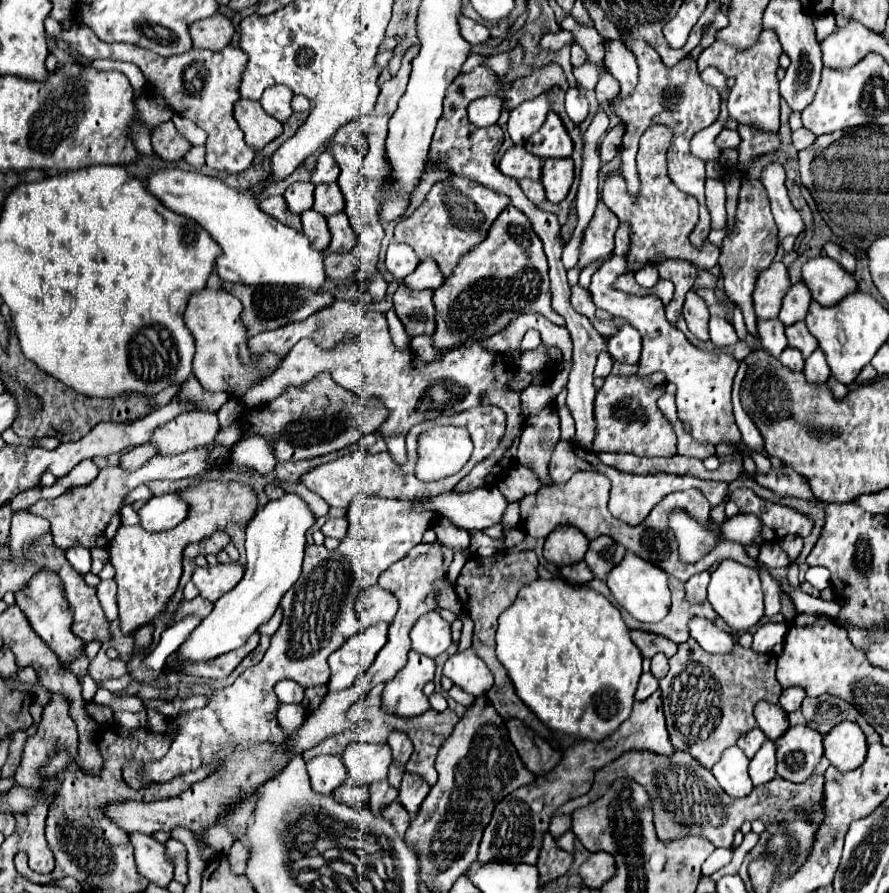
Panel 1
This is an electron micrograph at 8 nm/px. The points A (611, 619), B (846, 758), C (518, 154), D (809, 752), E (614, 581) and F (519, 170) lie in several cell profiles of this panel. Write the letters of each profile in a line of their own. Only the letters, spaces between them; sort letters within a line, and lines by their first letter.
A
B
C F
D
E

